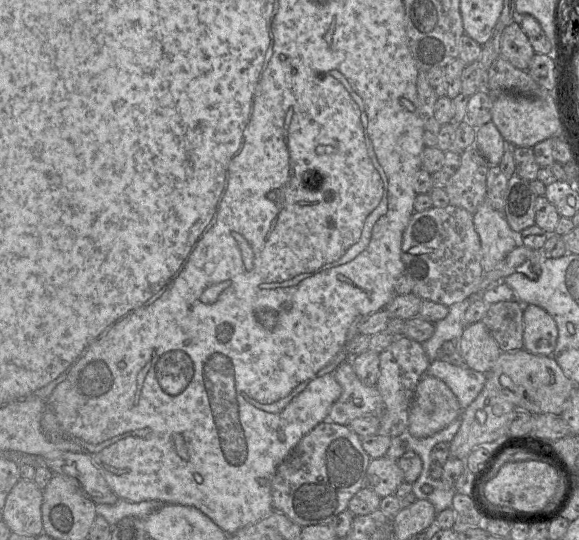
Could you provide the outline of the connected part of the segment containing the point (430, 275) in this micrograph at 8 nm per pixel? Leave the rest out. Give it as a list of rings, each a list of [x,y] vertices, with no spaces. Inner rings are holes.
[[[453,205],[431,207],[421,212],[414,212],[403,233],[401,259],[404,265],[404,275],[409,276],[413,282],[411,293],[423,300],[450,307],[477,293],[477,287],[482,280],[483,267],[481,265],[481,242],[474,226],[473,214]]]

